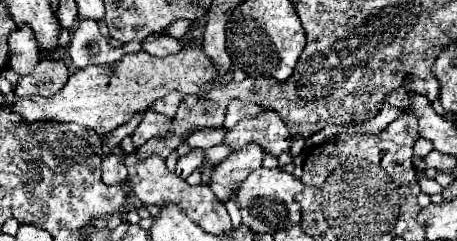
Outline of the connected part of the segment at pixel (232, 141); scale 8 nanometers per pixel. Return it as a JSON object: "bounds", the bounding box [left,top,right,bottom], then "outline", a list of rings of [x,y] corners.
{"bounds":[224,110,292,156],"outline":[[[264,110],[264,114],[256,118],[240,120],[232,130],[228,130],[224,138],[224,144],[230,150],[240,150],[250,142],[256,142],[258,146],[262,146],[266,154],[280,156],[282,152],[290,150],[292,136],[288,134],[286,124],[276,112]]]}

